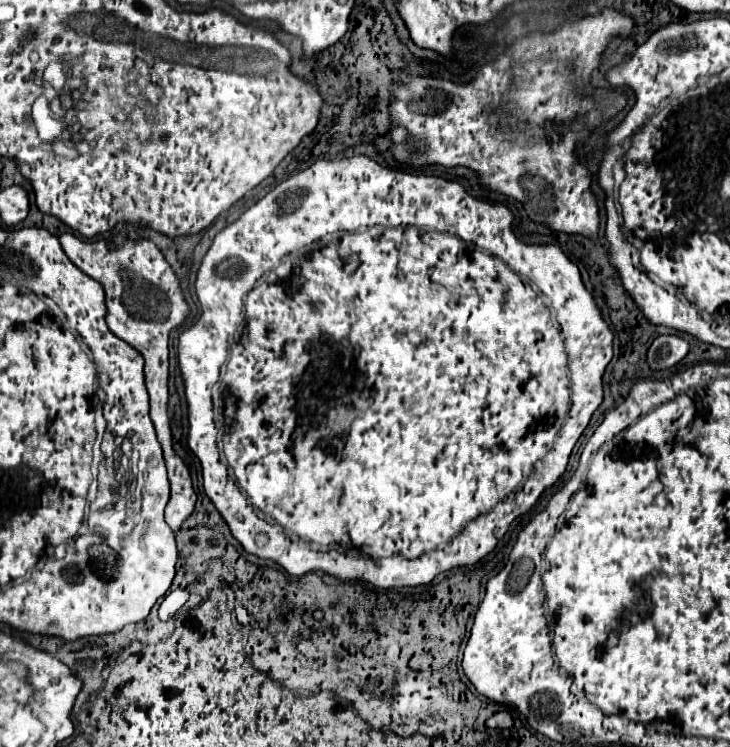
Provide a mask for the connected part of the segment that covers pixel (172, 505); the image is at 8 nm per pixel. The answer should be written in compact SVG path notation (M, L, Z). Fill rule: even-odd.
M125 230L125 246L119 250L109 250L105 240L81 240L69 232L59 236L65 254L71 262L83 270L87 276L95 278L105 290L105 306L107 306L107 326L109 330L131 344L145 358L145 386L151 402L151 420L157 430L157 438L163 446L169 482L171 482L171 498L165 508L165 522L173 532L179 532L183 522L191 516L197 494L191 486L189 468L175 454L171 442L171 418L167 412L169 404L169 352L167 340L169 332L185 322L189 316L189 304L185 302L181 284L171 264L165 260L161 250L147 238L135 236L133 230Z

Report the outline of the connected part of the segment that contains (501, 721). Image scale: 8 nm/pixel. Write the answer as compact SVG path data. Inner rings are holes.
M495 712L493 716L489 716L487 726L489 728L511 728L513 726L511 712Z

